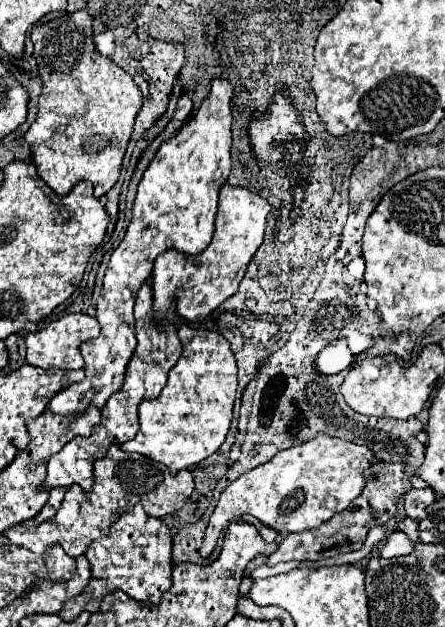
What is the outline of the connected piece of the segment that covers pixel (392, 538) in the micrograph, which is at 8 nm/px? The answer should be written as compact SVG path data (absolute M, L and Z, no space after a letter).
M393 531L387 535L387 539L383 541L379 553L383 557L397 557L397 555L405 555L411 553L411 541L401 533L401 531Z

